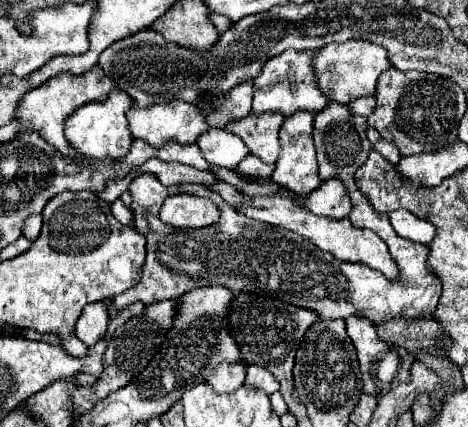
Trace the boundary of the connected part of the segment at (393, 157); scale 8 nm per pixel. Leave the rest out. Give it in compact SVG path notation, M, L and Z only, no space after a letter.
M386 140L376 142L376 144L374 144L374 150L380 152L390 164L394 164L394 162L398 162L398 158L402 158L402 156L398 154L398 148L396 148L392 142L386 142Z

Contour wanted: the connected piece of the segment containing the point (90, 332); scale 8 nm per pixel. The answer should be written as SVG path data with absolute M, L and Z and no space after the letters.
M106 300L88 304L82 312L82 316L78 318L78 338L86 344L92 346L96 344L100 338L104 338L106 334L106 326L108 326L108 312L106 312Z

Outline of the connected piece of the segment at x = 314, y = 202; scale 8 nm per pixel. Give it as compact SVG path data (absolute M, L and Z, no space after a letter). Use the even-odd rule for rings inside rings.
M330 178L322 182L318 190L308 194L306 198L306 208L312 210L314 214L320 216L330 216L330 218L344 218L350 214L350 196L338 178Z

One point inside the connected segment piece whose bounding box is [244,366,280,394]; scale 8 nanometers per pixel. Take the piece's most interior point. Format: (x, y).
(257, 376)

